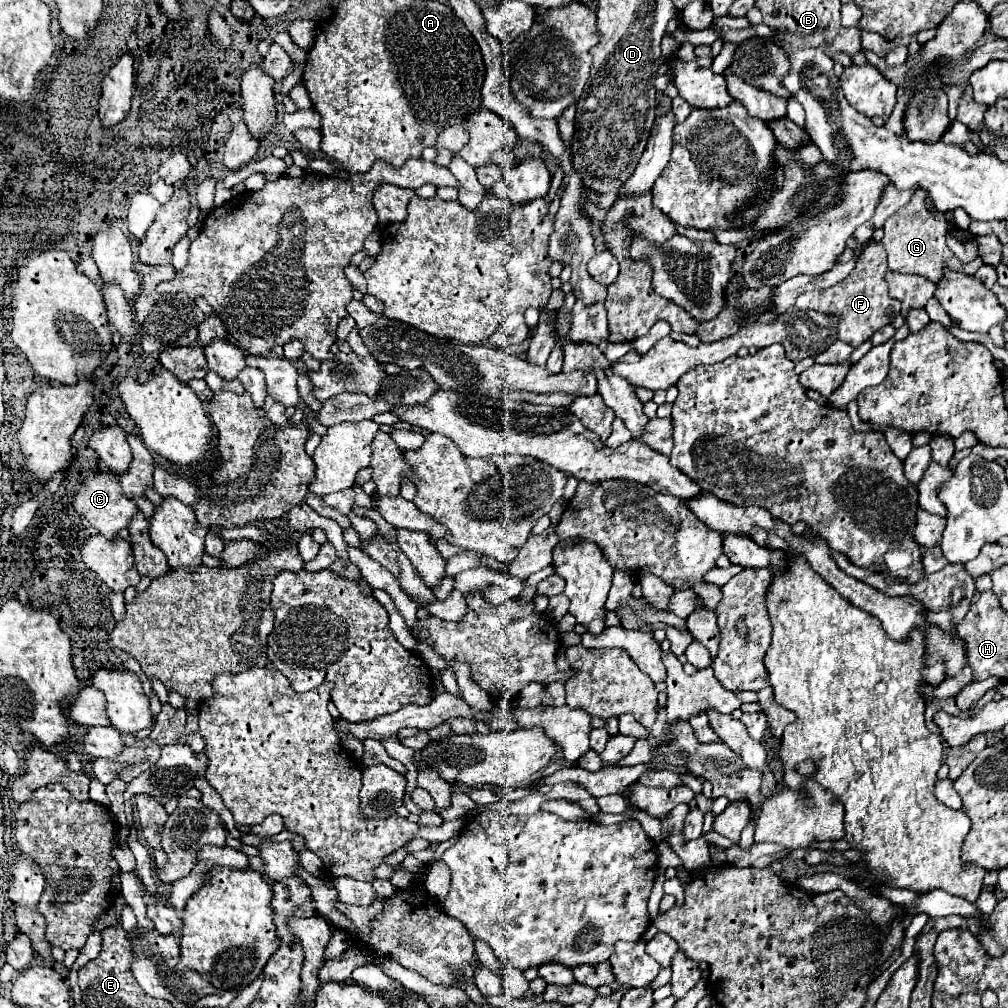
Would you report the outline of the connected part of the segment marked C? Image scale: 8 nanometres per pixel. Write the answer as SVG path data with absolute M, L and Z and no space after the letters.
M97 470L97 474L87 474L81 482L79 482L79 490L75 494L73 500L73 508L79 516L83 516L85 520L89 520L89 524L93 524L99 534L103 534L105 538L113 538L117 536L117 532L121 528L127 528L129 520L137 514L137 506L133 500L129 500L127 496L123 496L123 488L119 484L119 476L107 472L107 470Z

